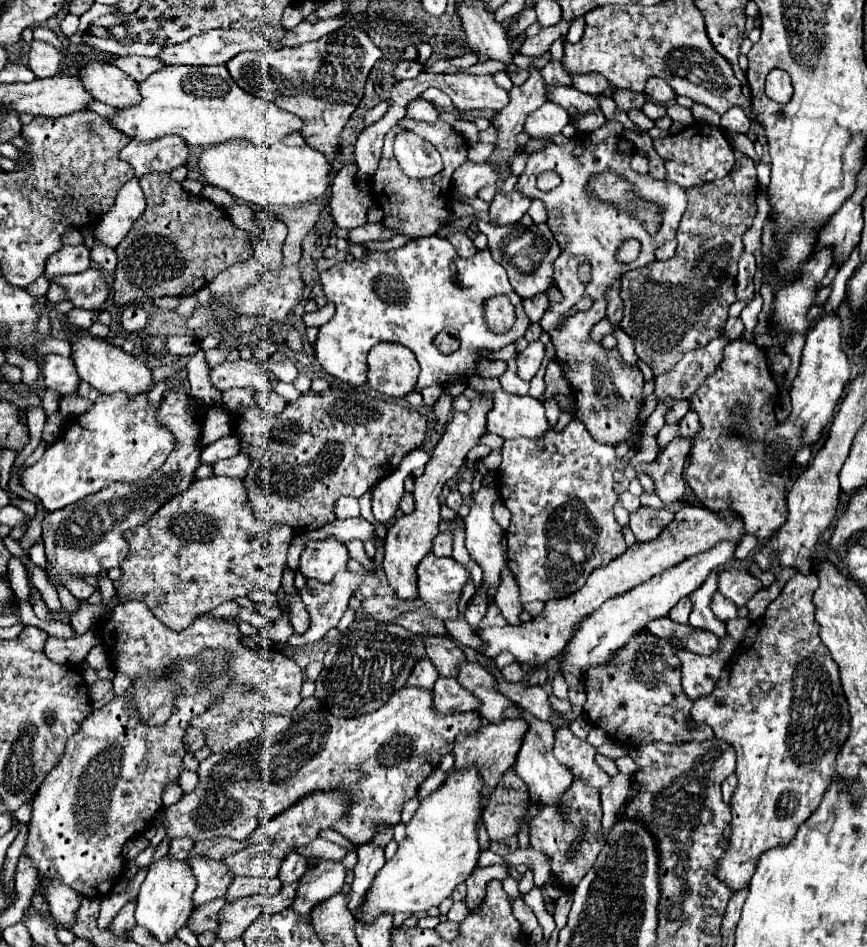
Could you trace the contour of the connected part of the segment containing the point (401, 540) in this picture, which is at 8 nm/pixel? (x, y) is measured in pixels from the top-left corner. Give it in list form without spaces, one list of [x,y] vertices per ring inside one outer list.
[[[481,393],[481,399],[471,401],[471,409],[467,413],[455,413],[449,421],[441,441],[437,443],[429,463],[425,465],[425,473],[415,479],[415,511],[401,515],[389,529],[385,539],[385,559],[383,559],[383,571],[387,575],[387,581],[391,587],[395,587],[397,597],[401,599],[415,599],[417,597],[417,575],[415,569],[419,561],[431,551],[433,539],[439,533],[439,495],[445,487],[445,483],[459,473],[459,467],[465,463],[467,453],[479,445],[481,437],[487,433],[485,429],[485,417],[489,409],[493,407],[493,397],[489,393]]]

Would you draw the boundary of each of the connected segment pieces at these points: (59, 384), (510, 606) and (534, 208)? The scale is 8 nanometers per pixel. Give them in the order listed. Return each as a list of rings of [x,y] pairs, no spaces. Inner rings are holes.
[[[47,355],[43,361],[43,383],[47,389],[55,389],[61,395],[75,393],[79,377],[73,361],[61,355]]]
[[[505,567],[501,571],[501,583],[499,583],[497,593],[495,593],[495,603],[501,609],[507,623],[517,625],[519,613],[523,611],[523,605],[521,605],[519,593],[517,593],[517,581],[515,581],[513,571],[509,567]]]
[[[531,201],[531,207],[527,211],[527,215],[533,219],[533,223],[545,223],[547,221],[547,211],[545,211],[545,205],[541,201]]]

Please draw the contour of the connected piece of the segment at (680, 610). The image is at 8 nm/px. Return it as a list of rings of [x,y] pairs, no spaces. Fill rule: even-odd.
[[[685,597],[685,599],[681,599],[681,601],[669,611],[669,617],[671,617],[673,621],[677,621],[677,623],[687,623],[689,613],[691,613],[691,607],[693,607],[693,603],[689,601],[689,597]]]

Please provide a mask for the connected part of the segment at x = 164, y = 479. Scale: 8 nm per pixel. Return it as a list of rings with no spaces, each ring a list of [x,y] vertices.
[[[167,391],[161,401],[159,421],[173,431],[173,435],[177,437],[177,447],[163,463],[163,467],[153,473],[153,477],[149,477],[141,485],[107,485],[99,493],[89,495],[83,501],[47,513],[47,517],[43,519],[43,545],[47,557],[47,577],[51,583],[65,585],[65,577],[85,579],[89,575],[99,575],[101,571],[119,567],[129,551],[123,533],[147,523],[167,499],[185,491],[193,483],[193,473],[199,467],[201,455],[197,447],[201,425],[199,419],[191,417],[187,411],[187,395],[181,391]]]

